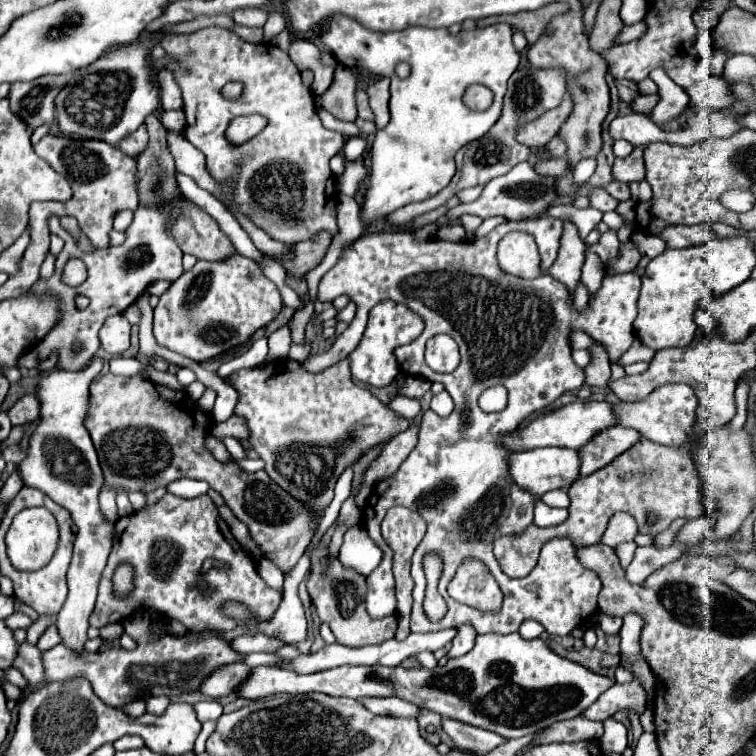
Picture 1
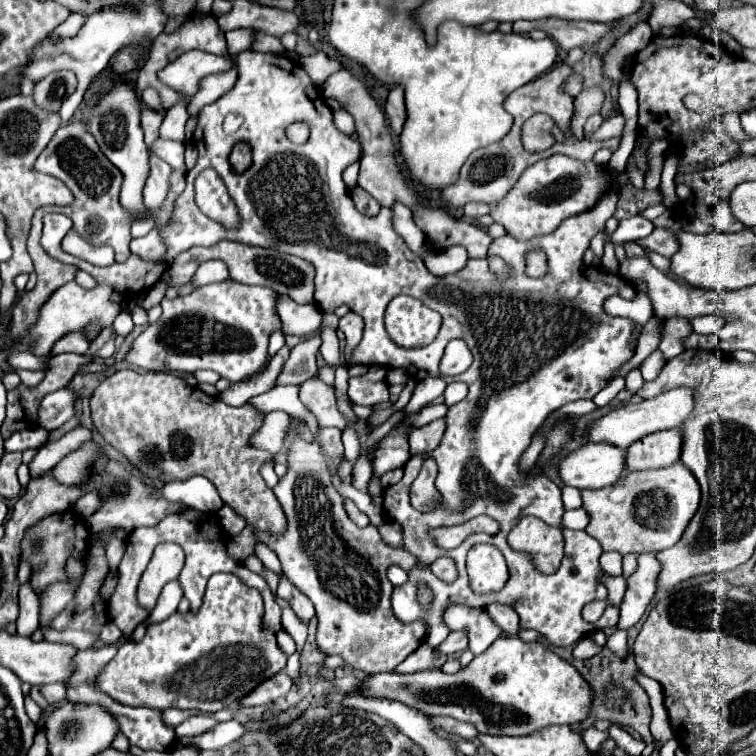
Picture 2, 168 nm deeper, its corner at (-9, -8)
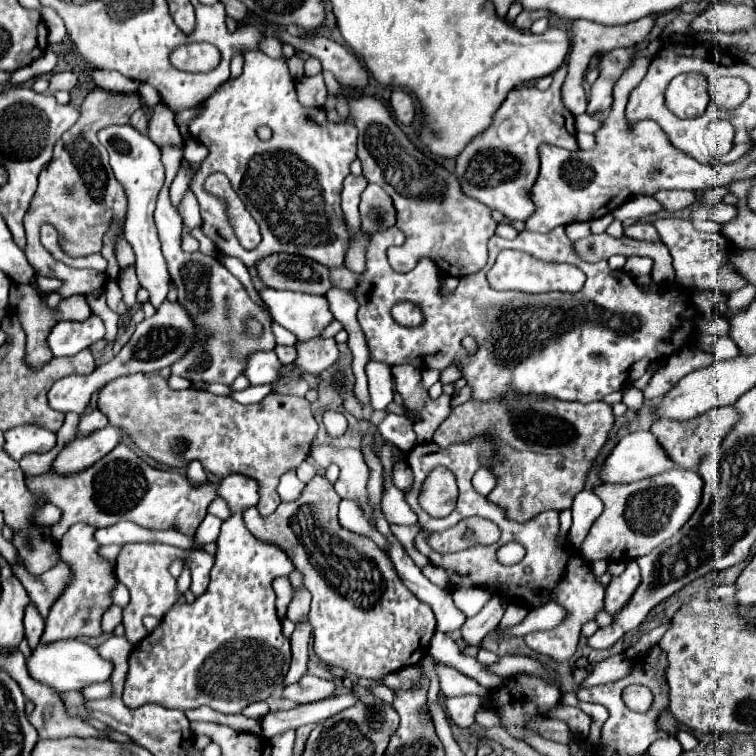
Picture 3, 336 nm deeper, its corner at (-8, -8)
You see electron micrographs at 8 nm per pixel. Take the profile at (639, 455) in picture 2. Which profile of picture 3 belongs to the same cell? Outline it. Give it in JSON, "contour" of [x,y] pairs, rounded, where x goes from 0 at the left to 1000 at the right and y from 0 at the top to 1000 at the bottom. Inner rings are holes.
{"contour":[[[951,538],[943,541],[938,546],[930,546],[919,554],[909,554],[909,557],[869,557],[861,562],[861,573],[866,575],[866,581],[872,583],[872,589],[877,591],[877,597],[882,597],[882,602],[888,602],[888,607],[893,607],[896,618],[903,620],[919,620],[925,615],[925,610],[930,607],[930,602],[935,602],[938,597],[943,597],[946,591],[954,589],[956,578],[964,573],[964,567],[972,562],[975,557],[975,544],[970,538]]]}

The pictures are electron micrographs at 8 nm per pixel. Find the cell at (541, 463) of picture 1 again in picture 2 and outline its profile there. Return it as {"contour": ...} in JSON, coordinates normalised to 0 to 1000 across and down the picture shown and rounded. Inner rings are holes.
{"contour":[[[780,586],[741,610],[741,631],[762,647],[794,647],[817,639],[828,626],[831,597],[807,586]]]}

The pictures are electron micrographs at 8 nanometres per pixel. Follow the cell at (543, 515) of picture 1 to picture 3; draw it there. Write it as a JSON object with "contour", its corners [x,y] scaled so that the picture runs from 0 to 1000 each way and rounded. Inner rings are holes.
{"contour":[[[769,649],[766,655],[761,655],[755,676],[758,676],[758,694],[753,700],[750,718],[758,726],[766,726],[787,687],[798,679],[798,665],[792,657],[784,655],[784,649]]]}

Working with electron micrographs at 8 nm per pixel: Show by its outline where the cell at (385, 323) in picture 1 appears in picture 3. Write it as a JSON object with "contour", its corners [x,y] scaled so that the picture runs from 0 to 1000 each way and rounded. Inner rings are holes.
{"contour":[[[544,398],[525,401],[517,409],[517,417],[520,417],[522,427],[528,427],[533,433],[554,433],[554,427],[560,427],[560,411],[554,411],[554,406],[549,406],[549,401],[544,401]]]}

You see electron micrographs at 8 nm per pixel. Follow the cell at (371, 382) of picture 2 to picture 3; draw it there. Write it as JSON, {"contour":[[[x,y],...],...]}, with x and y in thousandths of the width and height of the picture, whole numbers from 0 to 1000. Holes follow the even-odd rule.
{"contour":[[[419,446],[419,448],[411,448],[406,454],[393,454],[390,459],[393,459],[390,483],[396,483],[401,491],[409,491],[417,496],[440,485],[448,475],[443,448]]]}

